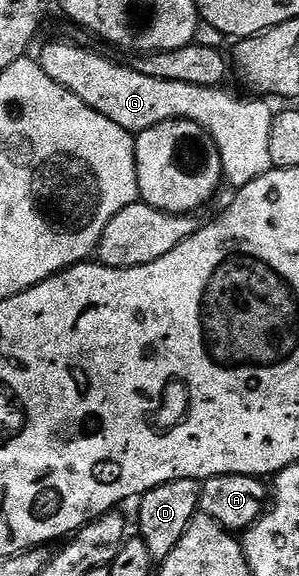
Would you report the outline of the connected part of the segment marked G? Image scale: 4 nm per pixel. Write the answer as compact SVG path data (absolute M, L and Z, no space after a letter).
M53 40L41 48L39 63L43 74L51 78L51 82L59 82L79 102L87 102L91 110L103 114L103 118L111 118L115 126L123 126L123 130L131 133L142 132L156 124L168 120L190 120L198 124L205 133L217 144L221 155L221 170L226 181L233 183L234 189L247 186L255 182L263 174L267 174L273 167L271 162L271 126L273 125L274 109L269 109L261 100L240 100L229 92L224 92L224 87L204 88L191 82L163 82L163 78L147 78L147 74L138 72L136 67L124 68L89 48L80 48L77 44L64 44L61 40Z

